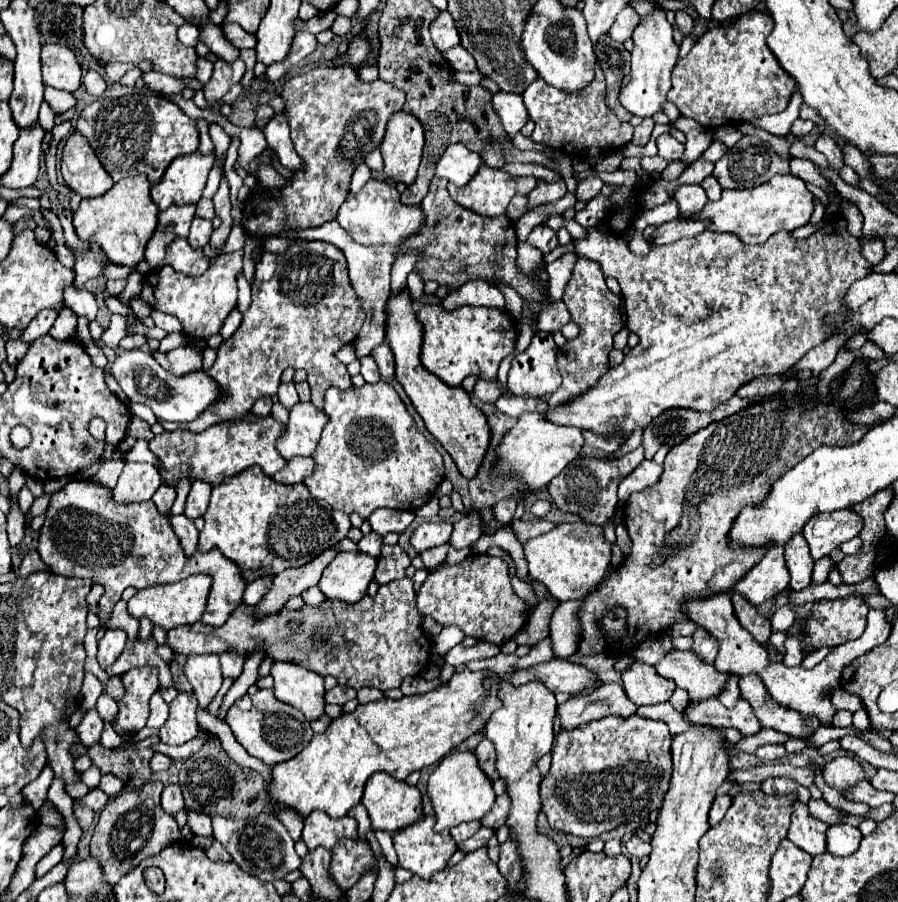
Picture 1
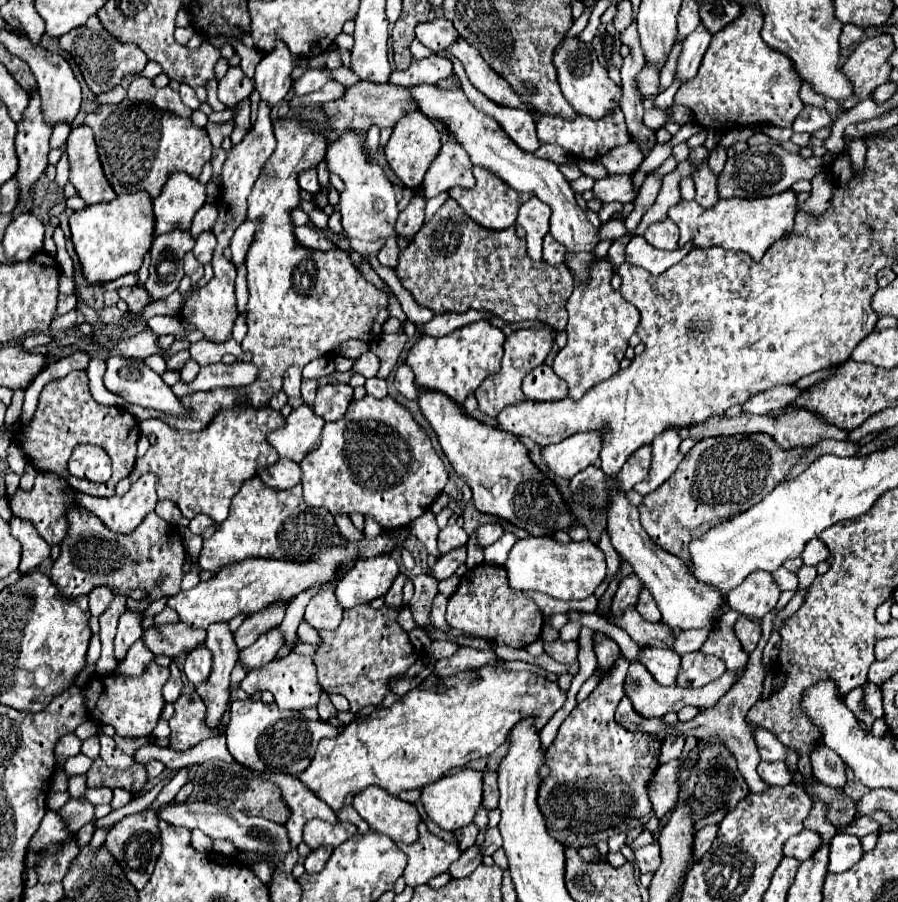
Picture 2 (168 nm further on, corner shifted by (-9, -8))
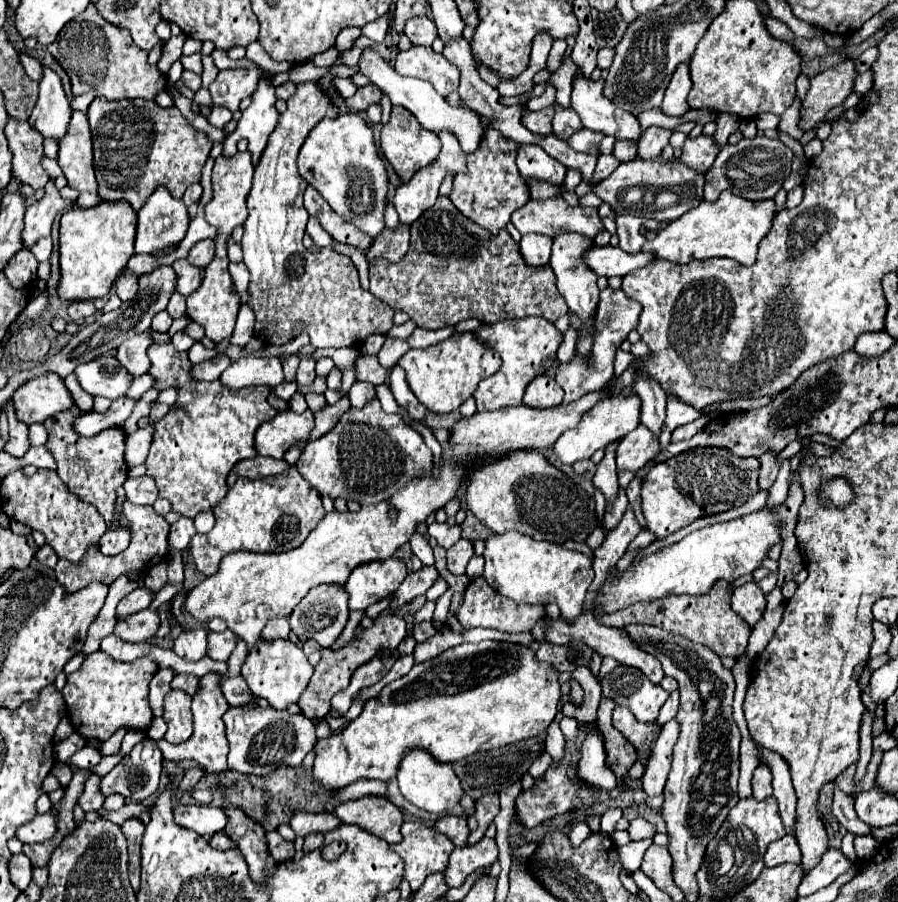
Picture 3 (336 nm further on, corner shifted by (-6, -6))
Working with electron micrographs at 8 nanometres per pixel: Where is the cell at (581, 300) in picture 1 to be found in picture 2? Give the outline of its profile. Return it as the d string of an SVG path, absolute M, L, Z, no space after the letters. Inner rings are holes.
M600 259L600 263L592 267L592 279L588 279L588 287L574 285L574 293L566 303L566 311L570 315L566 325L568 343L556 355L552 369L558 377L564 377L572 399L580 399L590 387L610 379L620 369L620 361L624 359L628 339L636 331L640 321L638 309L632 303L628 303L620 295L620 291L612 289L612 275L614 273L610 261ZM594 315L598 315L600 319L594 319Z

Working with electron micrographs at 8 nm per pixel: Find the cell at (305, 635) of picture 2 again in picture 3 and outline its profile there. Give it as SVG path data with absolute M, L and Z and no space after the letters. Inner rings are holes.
M387 609L375 619L375 625L369 627L363 637L359 641L351 641L347 647L341 647L340 649L331 649L331 647L321 647L319 653L321 653L321 661L317 663L317 667L314 668L313 677L307 685L307 689L303 691L301 699L299 699L299 707L303 711L305 717L309 719L321 719L325 717L329 711L331 711L331 697L345 689L349 685L349 679L351 679L351 673L362 665L363 663L375 657L381 651L381 649L397 649L397 645L405 639L407 635L407 623L405 619L397 619L395 615L387 613Z

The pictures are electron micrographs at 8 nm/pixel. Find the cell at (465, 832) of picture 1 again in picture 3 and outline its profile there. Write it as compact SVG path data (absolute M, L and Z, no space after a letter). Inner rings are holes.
M441 817L433 825L439 833L447 835L455 847L465 847L469 839L469 827L467 827L467 817Z

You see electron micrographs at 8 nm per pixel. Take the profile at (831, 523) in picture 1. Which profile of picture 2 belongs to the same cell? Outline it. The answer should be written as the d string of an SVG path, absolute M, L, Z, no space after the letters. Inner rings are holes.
M802 565L802 567L796 571L796 577L798 577L798 587L796 587L796 591L806 589L806 587L816 579L816 567Z

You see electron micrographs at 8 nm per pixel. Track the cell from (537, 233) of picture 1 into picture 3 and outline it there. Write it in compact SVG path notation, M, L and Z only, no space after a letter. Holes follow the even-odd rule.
M523 235L519 241L521 255L529 265L547 265L551 257L551 237L545 235Z

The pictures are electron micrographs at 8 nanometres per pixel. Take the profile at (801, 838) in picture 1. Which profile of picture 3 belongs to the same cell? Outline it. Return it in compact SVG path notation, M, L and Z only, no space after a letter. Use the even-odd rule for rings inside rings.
M785 835L783 839L777 839L769 845L765 853L765 865L775 867L779 863L801 863L801 849L795 835Z

